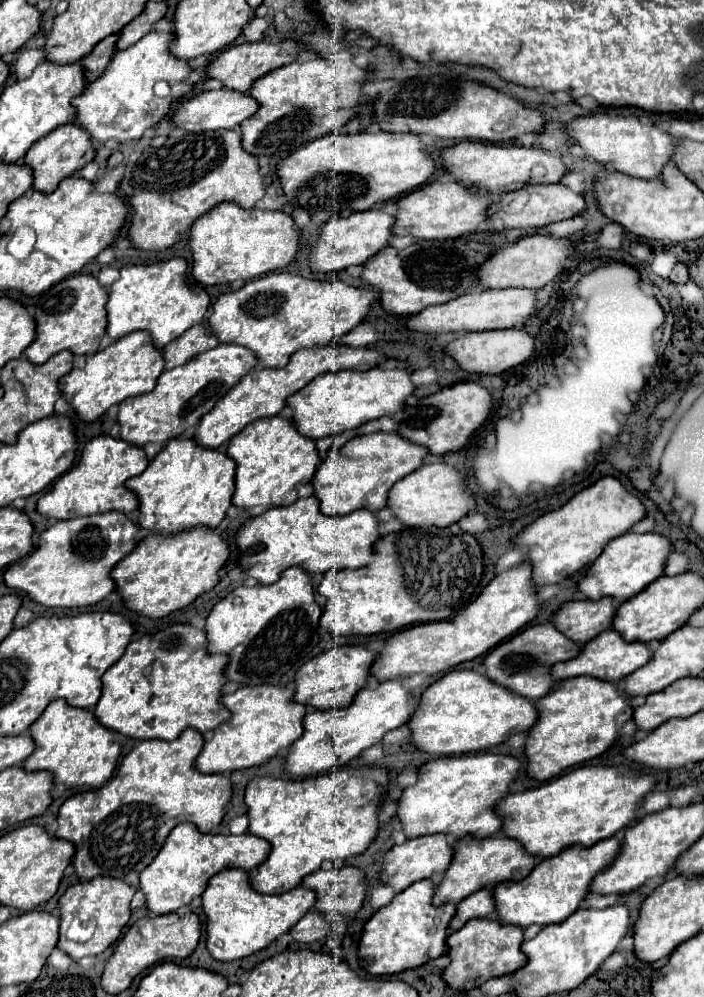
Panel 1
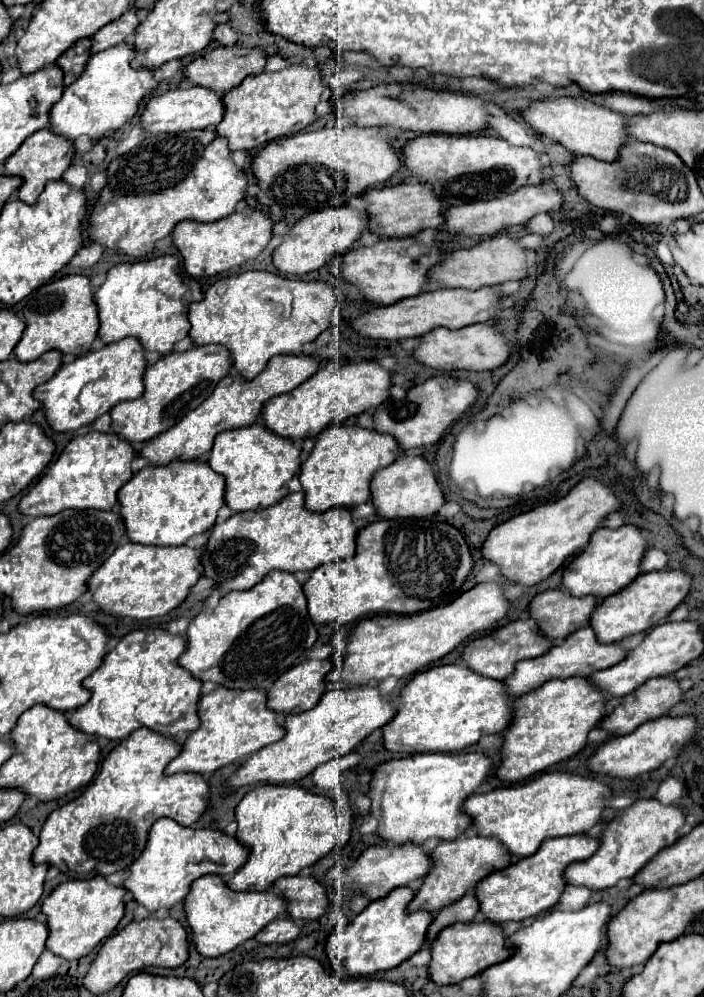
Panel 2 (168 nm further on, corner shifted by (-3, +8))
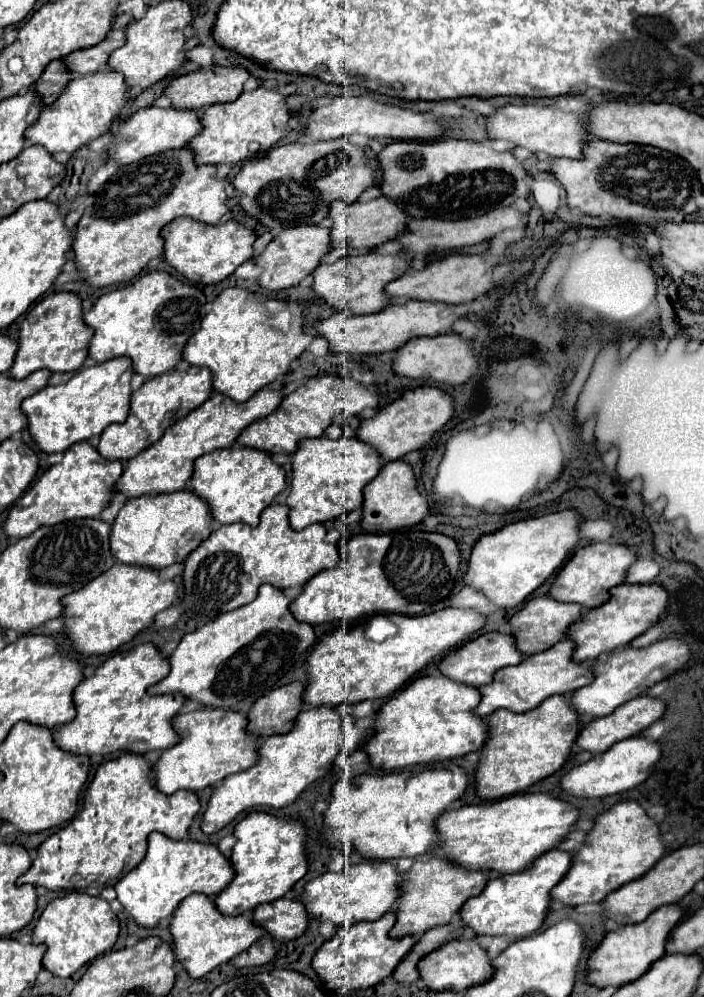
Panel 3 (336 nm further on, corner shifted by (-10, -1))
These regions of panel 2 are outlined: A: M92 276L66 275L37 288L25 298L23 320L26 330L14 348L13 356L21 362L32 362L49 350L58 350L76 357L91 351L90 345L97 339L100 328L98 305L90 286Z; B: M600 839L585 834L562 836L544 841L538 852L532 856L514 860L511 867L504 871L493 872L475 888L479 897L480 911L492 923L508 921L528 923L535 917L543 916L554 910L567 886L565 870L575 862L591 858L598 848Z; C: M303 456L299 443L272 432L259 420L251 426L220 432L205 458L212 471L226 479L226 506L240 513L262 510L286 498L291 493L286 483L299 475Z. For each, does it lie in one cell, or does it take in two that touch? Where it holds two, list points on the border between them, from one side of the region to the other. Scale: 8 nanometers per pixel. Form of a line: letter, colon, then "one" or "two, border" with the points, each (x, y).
A: one
B: one
C: one

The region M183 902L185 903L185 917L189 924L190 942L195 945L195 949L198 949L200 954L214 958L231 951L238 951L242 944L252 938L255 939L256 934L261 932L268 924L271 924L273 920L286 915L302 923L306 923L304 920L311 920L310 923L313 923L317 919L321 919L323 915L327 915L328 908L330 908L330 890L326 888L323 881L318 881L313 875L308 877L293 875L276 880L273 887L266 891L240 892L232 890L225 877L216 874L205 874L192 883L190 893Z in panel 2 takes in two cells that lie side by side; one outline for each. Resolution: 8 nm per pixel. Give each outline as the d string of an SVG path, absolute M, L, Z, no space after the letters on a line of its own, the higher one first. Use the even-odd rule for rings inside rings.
M205 874L199 880L195 880L183 902L189 924L190 942L200 954L211 958L238 951L242 944L255 939L256 934L273 920L285 917L288 904L284 895L273 888L266 891L240 892L232 890L227 879L216 874Z
M313 875L282 877L272 888L280 891L288 901L287 916L299 922L311 920L310 923L313 923L327 915L330 908L330 890Z

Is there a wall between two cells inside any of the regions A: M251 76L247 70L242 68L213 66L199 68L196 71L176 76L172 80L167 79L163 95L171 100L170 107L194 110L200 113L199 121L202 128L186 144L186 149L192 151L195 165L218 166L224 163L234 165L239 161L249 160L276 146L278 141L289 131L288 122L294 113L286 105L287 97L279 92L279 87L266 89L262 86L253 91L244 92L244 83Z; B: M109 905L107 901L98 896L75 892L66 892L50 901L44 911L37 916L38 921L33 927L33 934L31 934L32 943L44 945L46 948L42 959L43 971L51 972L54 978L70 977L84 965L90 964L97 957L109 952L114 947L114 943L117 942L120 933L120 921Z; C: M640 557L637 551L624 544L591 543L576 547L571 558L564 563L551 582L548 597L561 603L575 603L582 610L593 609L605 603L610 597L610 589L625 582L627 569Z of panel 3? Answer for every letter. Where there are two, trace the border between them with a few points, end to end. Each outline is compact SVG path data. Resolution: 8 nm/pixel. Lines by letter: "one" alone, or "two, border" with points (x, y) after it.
A: two, border (243, 92), (229, 102), (211, 104), (200, 113)
B: one
C: one

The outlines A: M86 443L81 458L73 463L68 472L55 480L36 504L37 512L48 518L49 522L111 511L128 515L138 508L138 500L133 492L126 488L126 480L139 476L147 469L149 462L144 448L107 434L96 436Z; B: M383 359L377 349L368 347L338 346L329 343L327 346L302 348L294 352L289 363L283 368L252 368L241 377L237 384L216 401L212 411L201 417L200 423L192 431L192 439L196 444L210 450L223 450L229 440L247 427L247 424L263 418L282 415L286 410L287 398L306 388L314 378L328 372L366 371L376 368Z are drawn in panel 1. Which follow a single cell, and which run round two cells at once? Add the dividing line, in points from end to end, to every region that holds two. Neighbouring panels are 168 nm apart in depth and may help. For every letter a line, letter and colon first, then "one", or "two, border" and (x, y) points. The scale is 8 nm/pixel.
A: one
B: one

